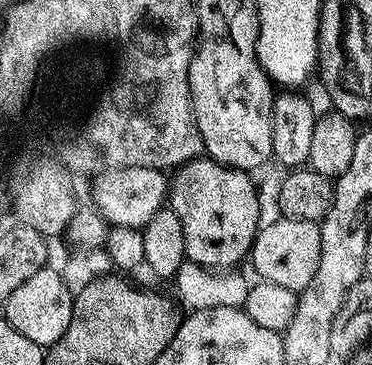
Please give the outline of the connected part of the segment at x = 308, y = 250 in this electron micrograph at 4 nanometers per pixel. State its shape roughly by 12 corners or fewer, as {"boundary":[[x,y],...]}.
{"boundary":[[283,217],[259,230],[259,280],[301,293],[320,265],[319,224]]}

